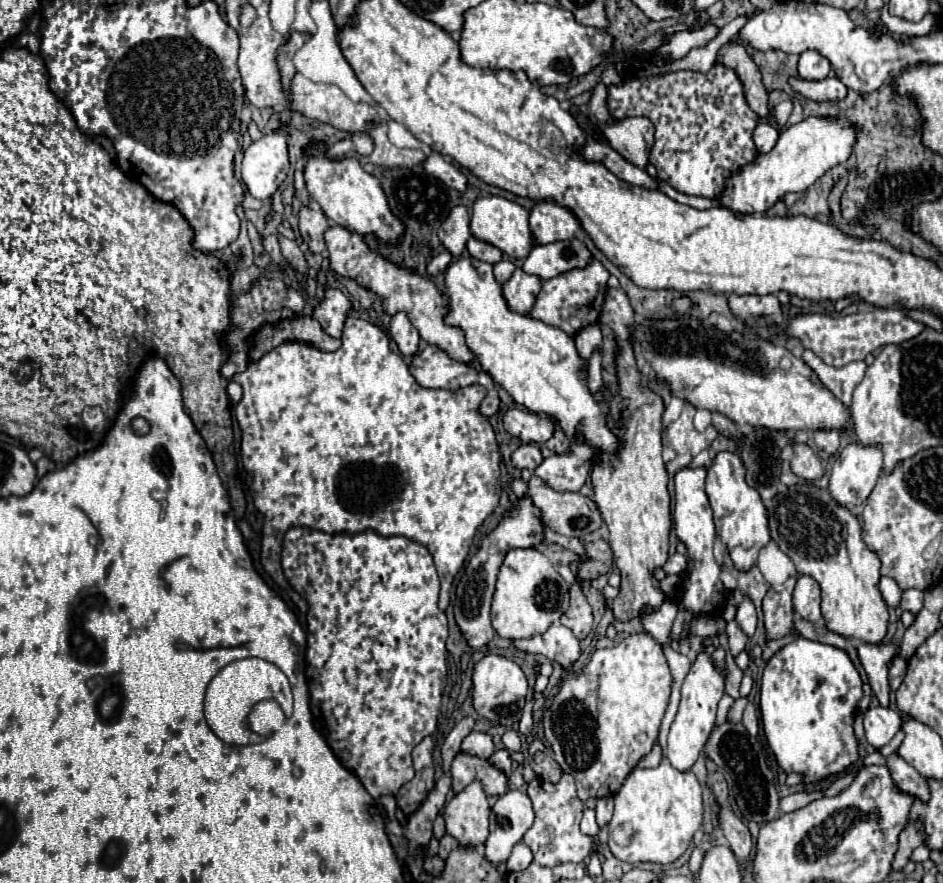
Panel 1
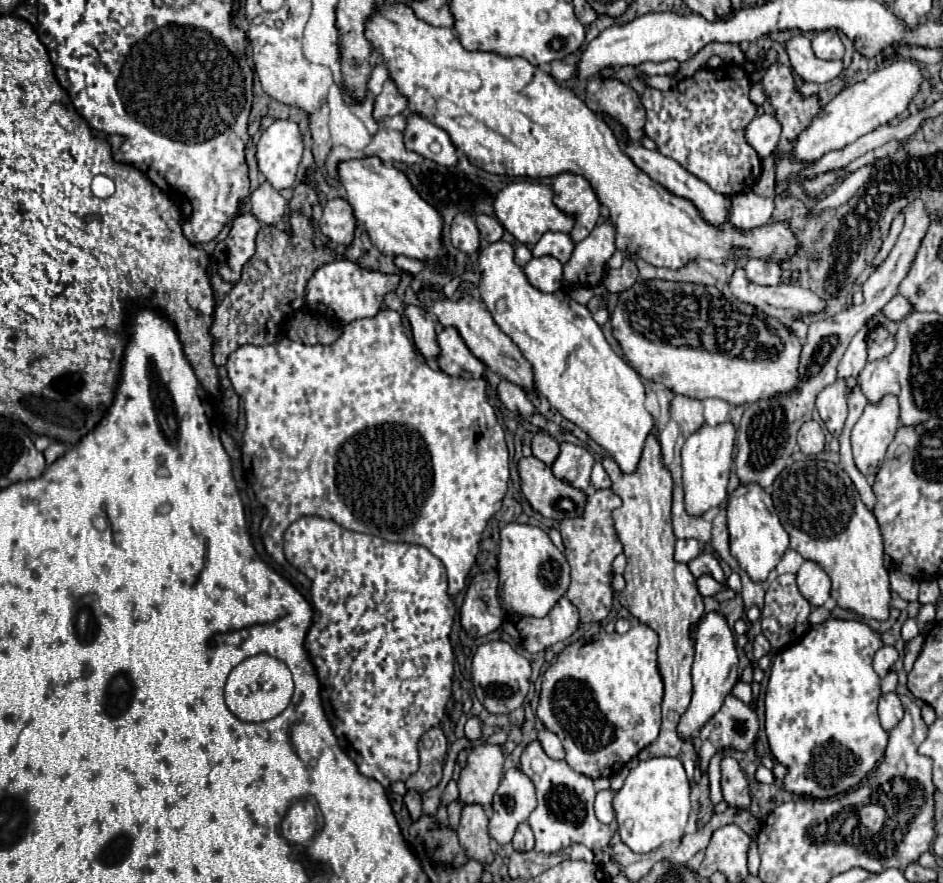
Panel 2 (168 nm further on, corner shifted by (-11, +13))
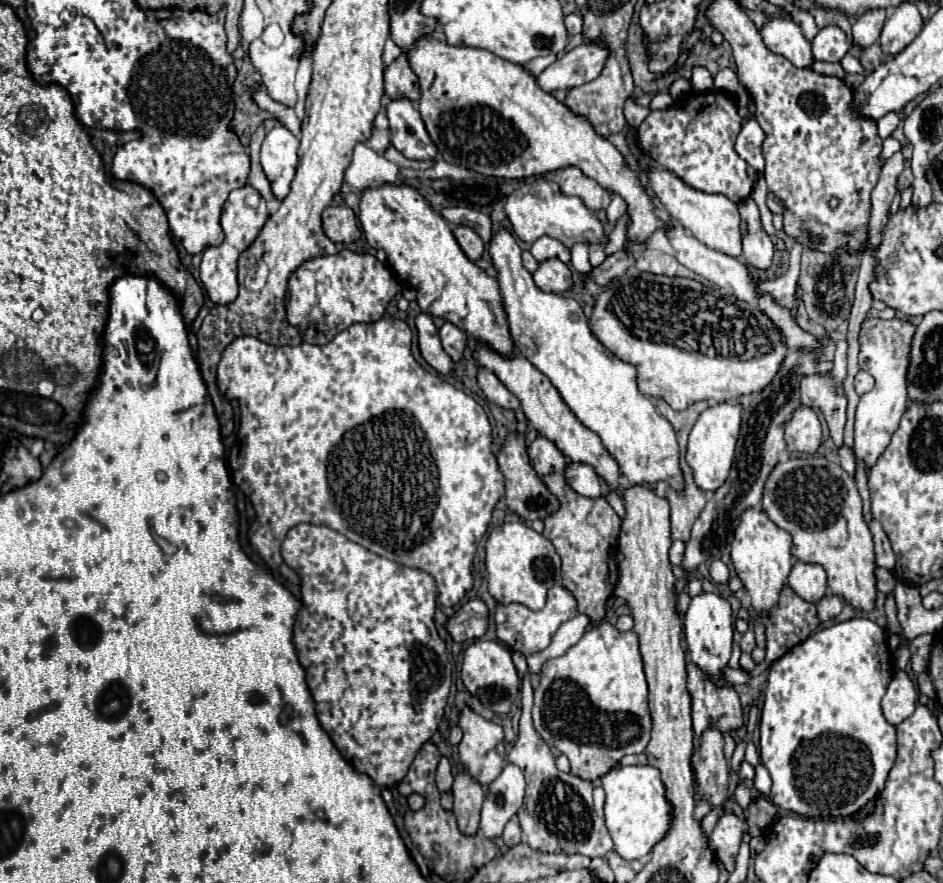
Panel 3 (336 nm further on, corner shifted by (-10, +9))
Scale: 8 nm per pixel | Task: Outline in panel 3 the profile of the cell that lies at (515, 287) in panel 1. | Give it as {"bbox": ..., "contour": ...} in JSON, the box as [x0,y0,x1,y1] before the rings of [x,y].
{"bbox":[534,259,572,293],"contour":[[[560,259],[542,261],[538,271],[534,273],[534,283],[538,289],[546,293],[566,293],[572,289],[572,271]]]}

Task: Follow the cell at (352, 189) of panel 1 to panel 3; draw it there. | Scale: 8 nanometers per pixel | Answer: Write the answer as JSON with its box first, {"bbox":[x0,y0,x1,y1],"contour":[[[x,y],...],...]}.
{"bbox":[358,185,516,357],"contour":[[[408,185],[366,189],[360,199],[358,219],[368,243],[374,249],[384,249],[398,279],[416,289],[418,305],[424,313],[444,317],[504,357],[514,353],[516,347],[510,337],[498,281],[464,255],[450,225],[416,189]]]}

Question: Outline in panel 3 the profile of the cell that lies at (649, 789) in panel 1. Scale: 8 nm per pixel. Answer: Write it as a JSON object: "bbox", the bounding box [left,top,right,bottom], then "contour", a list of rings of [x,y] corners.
{"bbox":[602,765,672,861],"contour":[[[650,765],[614,767],[602,777],[602,789],[606,793],[604,819],[614,841],[614,851],[628,861],[648,855],[652,847],[666,835],[672,819],[672,807],[664,797],[664,785],[658,769]]]}

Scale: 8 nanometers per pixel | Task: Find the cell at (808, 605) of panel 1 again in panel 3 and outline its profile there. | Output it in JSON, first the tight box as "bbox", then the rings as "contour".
{"bbox":[788,561,826,603],"contour":[[[798,561],[788,577],[788,585],[806,601],[818,603],[826,595],[826,571],[822,565]]]}

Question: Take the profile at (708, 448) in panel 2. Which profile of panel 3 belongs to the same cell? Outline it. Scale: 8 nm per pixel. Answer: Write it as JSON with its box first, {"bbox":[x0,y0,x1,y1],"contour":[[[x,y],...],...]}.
{"bbox":[686,403,742,491],"contour":[[[716,403],[704,409],[698,421],[694,423],[694,429],[690,431],[686,461],[692,467],[694,479],[700,489],[714,491],[726,481],[732,459],[734,459],[734,447],[738,441],[738,433],[740,433],[740,417],[742,417],[740,403]]]}

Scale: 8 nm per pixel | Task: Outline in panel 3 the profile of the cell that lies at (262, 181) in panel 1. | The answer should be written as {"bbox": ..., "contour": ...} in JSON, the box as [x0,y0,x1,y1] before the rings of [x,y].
{"bbox":[260,123,298,201],"contour":[[[276,123],[264,137],[260,163],[276,201],[282,201],[290,191],[290,183],[298,167],[298,145],[298,139],[280,123]]]}

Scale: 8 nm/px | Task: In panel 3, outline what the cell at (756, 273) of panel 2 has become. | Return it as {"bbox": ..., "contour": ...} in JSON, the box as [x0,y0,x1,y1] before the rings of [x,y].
{"bbox":[740,197,774,269],"contour":[[[752,197],[740,203],[740,215],[746,225],[746,233],[742,237],[744,259],[756,269],[768,269],[774,259],[774,243],[762,227],[760,211]]]}

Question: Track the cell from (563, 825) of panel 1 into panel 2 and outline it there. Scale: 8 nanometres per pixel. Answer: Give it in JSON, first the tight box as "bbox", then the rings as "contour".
{"bbox":[521,741,613,853],"contour":[[[539,741],[525,747],[521,755],[521,771],[533,781],[537,789],[537,809],[529,815],[527,823],[535,833],[535,851],[557,853],[571,847],[573,843],[585,845],[591,851],[607,847],[613,839],[613,829],[601,823],[593,813],[595,789],[593,781],[577,771],[573,771],[567,761],[553,761],[545,755]]]}

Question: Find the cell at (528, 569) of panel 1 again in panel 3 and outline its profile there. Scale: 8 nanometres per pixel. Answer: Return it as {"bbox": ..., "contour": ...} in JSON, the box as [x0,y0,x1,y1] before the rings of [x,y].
{"bbox":[486,523,560,611],"contour":[[[502,523],[490,531],[486,541],[486,571],[488,571],[488,591],[498,603],[522,603],[534,611],[542,609],[546,603],[546,593],[552,585],[560,583],[560,557],[554,551],[554,545],[534,529],[524,523]]]}

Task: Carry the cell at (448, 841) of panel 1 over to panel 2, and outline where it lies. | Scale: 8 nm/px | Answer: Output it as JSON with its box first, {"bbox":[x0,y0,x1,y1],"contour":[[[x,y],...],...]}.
{"bbox":[447,801,463,829],"contour":[[[453,801],[449,807],[447,807],[447,813],[449,813],[449,827],[451,829],[457,829],[459,827],[459,813],[463,811],[463,803],[461,801]]]}

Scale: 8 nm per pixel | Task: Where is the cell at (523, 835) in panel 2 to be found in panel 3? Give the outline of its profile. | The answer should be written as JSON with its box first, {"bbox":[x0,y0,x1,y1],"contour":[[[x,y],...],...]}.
{"bbox":[502,817,522,847],"contour":[[[512,817],[512,819],[506,823],[504,833],[502,833],[502,839],[504,839],[504,843],[506,843],[508,847],[514,847],[514,845],[518,845],[518,843],[522,841],[522,829],[520,829],[516,817]]]}

